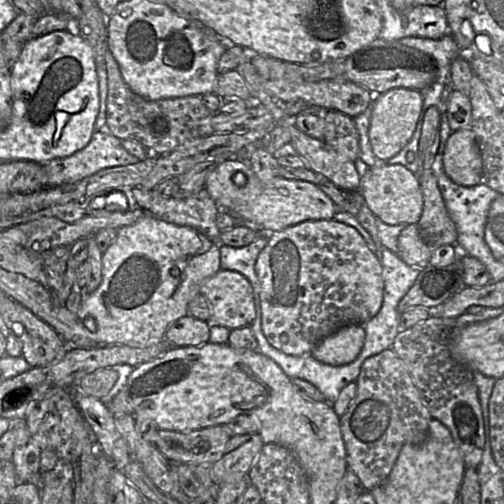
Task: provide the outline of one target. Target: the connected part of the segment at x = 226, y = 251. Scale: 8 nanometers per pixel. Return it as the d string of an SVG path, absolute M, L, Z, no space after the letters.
M262 233L252 243L243 247L221 245L221 269L234 270L243 274L252 284L254 295L261 293L261 284L255 271L255 265L260 252L268 242L268 234Z

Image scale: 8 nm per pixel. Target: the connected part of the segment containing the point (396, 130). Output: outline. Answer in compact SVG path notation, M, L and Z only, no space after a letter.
M392 88L372 100L369 139L372 150L379 160L388 160L398 154L410 141L416 129L423 105L421 90Z

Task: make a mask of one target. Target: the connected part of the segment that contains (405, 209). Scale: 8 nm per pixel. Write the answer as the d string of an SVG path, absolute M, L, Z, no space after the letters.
M378 161L374 166L370 167L367 172L361 177L360 180L360 186L358 188L358 191L363 195L363 197L366 200L366 203L370 210L373 212L373 214L378 217L381 221L388 225L401 225L401 224L417 224L423 211L423 206L424 206L424 197L423 197L423 191L422 191L422 186L420 183L419 177L412 171L410 171L408 168L403 166L402 164L393 164L393 165L388 165L385 164L387 162L383 161Z

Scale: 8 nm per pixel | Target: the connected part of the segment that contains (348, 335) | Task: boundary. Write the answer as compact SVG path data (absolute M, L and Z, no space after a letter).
M351 324L322 339L311 354L321 363L342 366L353 362L358 357L364 342L364 325Z

